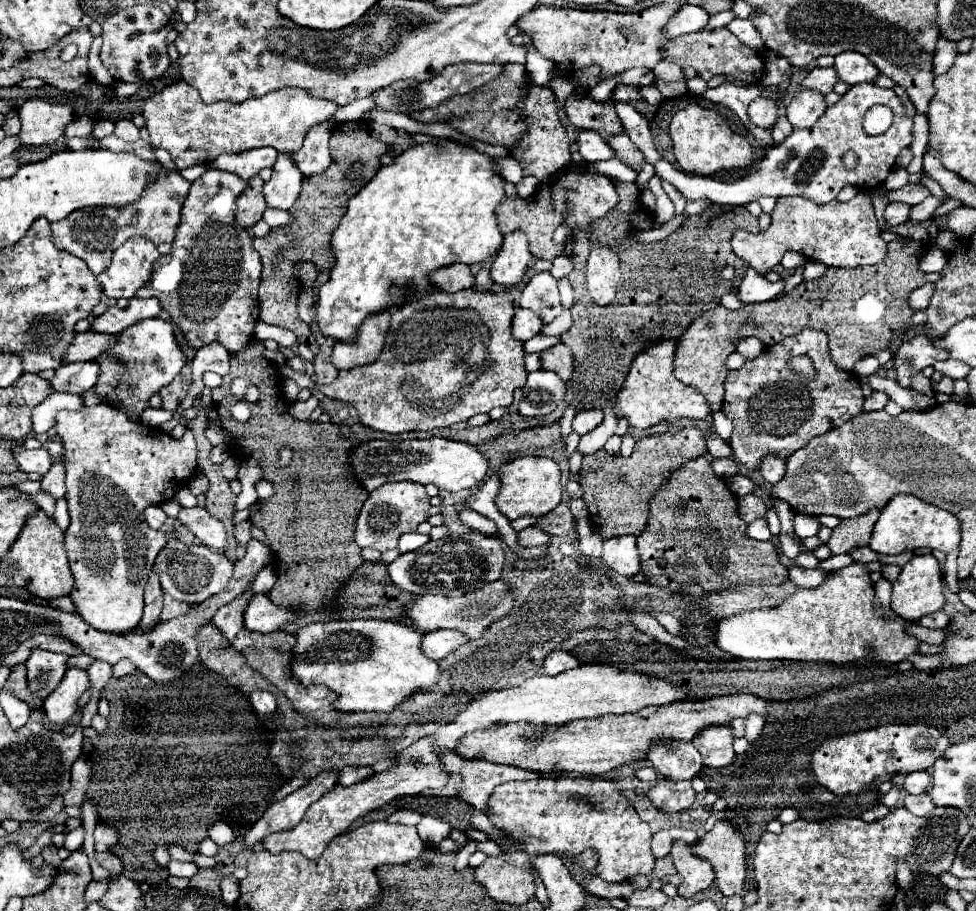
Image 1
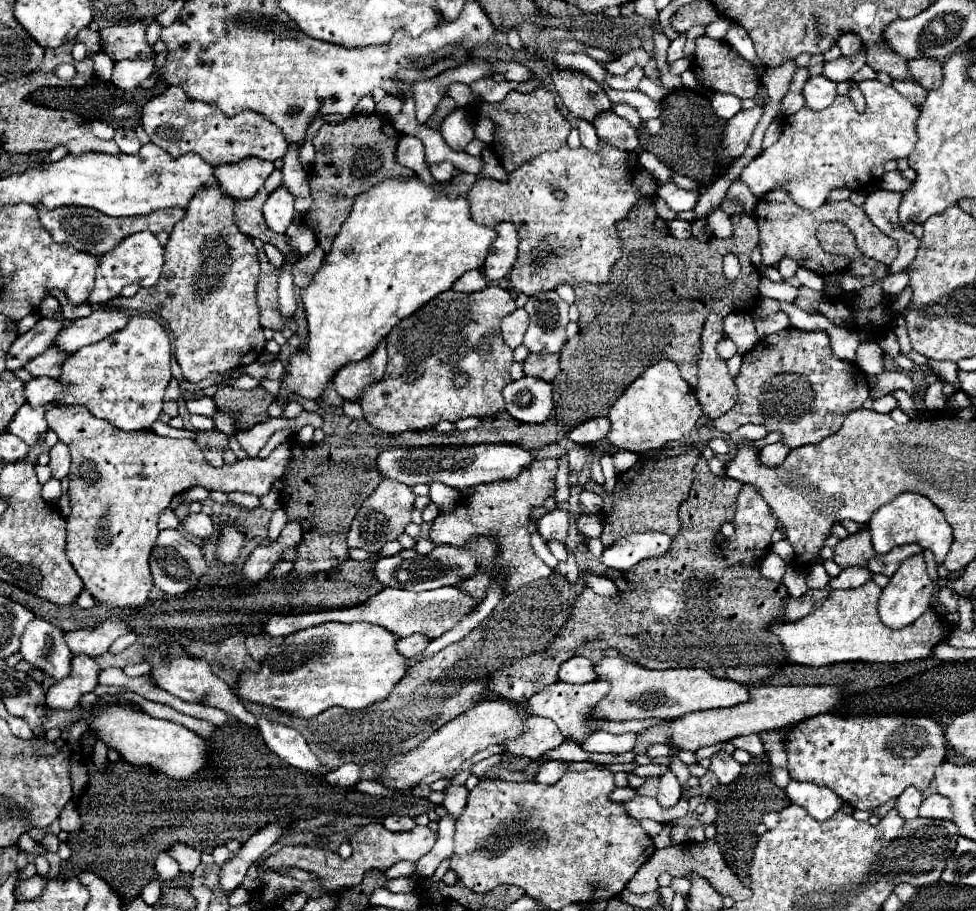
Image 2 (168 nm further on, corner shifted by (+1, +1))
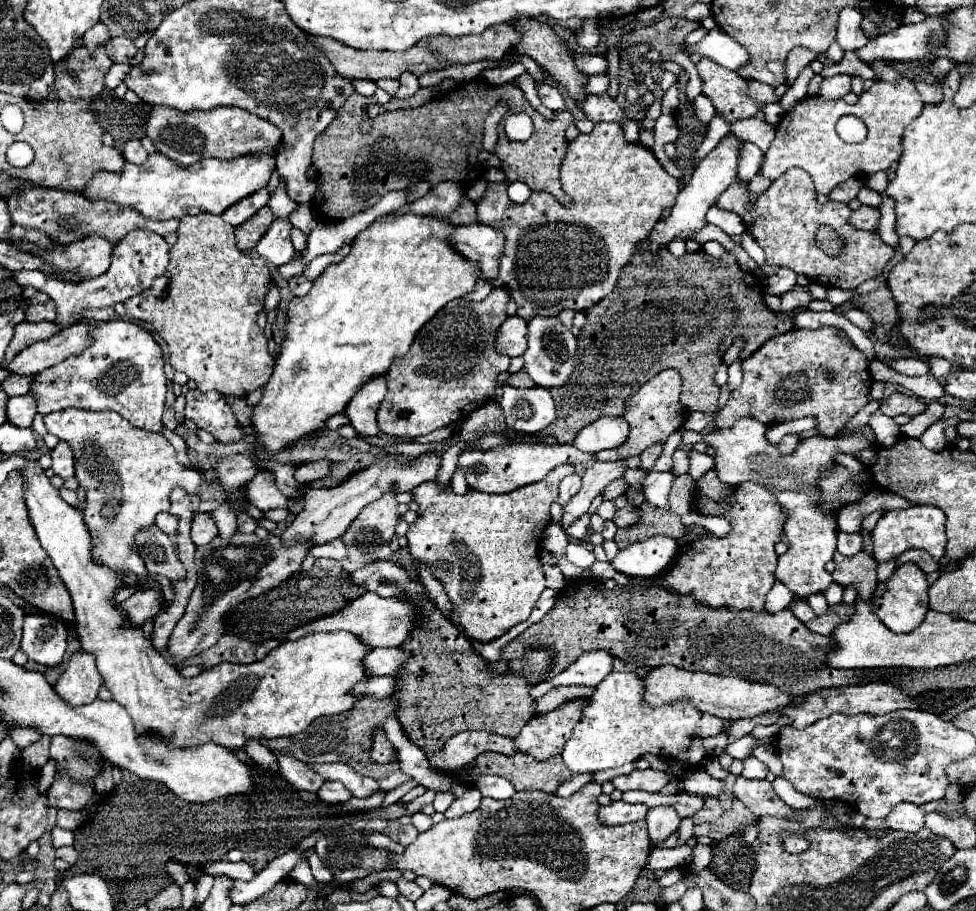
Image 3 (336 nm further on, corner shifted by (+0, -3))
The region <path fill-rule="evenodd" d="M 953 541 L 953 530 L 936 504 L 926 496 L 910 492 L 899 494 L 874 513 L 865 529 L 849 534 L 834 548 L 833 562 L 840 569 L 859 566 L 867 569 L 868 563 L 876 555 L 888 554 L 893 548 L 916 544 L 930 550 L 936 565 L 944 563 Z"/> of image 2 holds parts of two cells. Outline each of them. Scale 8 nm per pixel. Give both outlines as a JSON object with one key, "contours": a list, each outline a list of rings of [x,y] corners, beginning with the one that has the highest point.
{"contours":[[[[910,492],[899,494],[894,500],[881,506],[866,527],[877,555],[888,554],[898,546],[916,544],[932,552],[936,565],[944,563],[953,541],[953,530],[942,510],[926,496]]],[[[868,528],[849,534],[847,538],[841,539],[834,548],[833,562],[840,569],[851,566],[859,566],[867,569],[868,563],[877,555],[873,548],[871,535]]]]}

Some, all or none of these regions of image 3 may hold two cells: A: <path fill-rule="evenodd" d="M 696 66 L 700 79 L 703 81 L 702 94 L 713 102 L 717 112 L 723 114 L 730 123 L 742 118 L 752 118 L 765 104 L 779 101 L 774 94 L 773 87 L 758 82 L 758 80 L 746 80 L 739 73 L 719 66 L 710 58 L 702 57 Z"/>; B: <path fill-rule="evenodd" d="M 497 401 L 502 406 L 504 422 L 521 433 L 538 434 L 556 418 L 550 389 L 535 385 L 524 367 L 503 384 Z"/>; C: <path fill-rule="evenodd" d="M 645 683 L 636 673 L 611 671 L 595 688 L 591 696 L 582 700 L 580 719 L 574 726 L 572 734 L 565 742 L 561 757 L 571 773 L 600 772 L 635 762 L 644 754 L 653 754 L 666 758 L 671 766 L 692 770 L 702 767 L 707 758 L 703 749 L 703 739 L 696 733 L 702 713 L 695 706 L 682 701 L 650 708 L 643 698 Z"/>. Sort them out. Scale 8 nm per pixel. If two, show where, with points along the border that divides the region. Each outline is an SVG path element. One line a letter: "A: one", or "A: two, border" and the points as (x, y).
A: two, border (749, 80), (748, 92), (755, 100), (759, 109)
B: two, border (507, 383), (515, 387), (531, 387), (536, 385)
C: one

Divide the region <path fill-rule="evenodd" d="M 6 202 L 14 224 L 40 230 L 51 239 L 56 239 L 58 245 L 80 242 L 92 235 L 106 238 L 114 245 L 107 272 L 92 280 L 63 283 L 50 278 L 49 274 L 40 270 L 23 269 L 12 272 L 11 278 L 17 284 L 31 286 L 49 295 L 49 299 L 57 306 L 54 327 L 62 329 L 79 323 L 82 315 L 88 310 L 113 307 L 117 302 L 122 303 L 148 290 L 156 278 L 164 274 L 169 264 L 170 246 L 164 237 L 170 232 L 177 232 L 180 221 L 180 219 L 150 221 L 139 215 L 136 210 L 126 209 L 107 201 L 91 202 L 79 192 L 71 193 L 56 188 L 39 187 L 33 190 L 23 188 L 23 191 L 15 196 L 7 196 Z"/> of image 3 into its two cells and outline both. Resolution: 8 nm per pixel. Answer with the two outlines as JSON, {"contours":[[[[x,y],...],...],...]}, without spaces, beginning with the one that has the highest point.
{"contours":[[[[39,187],[33,190],[23,188],[23,191],[15,196],[7,196],[6,202],[14,224],[40,230],[51,239],[56,239],[58,245],[80,242],[92,235],[99,235],[109,240],[110,244],[116,245],[126,234],[139,229],[165,237],[170,232],[177,232],[180,221],[180,219],[150,221],[139,215],[136,210],[126,209],[107,201],[91,202],[82,197],[79,192],[71,193],[56,188]]],[[[133,230],[114,245],[107,272],[92,280],[63,283],[50,278],[49,274],[42,273],[40,270],[25,269],[12,272],[11,278],[17,284],[28,285],[48,294],[49,299],[57,306],[54,327],[65,329],[79,323],[82,320],[82,315],[88,310],[113,307],[117,302],[122,303],[126,299],[148,290],[156,278],[160,278],[164,274],[166,266],[169,264],[169,251],[170,246],[164,237],[155,232]]]]}

